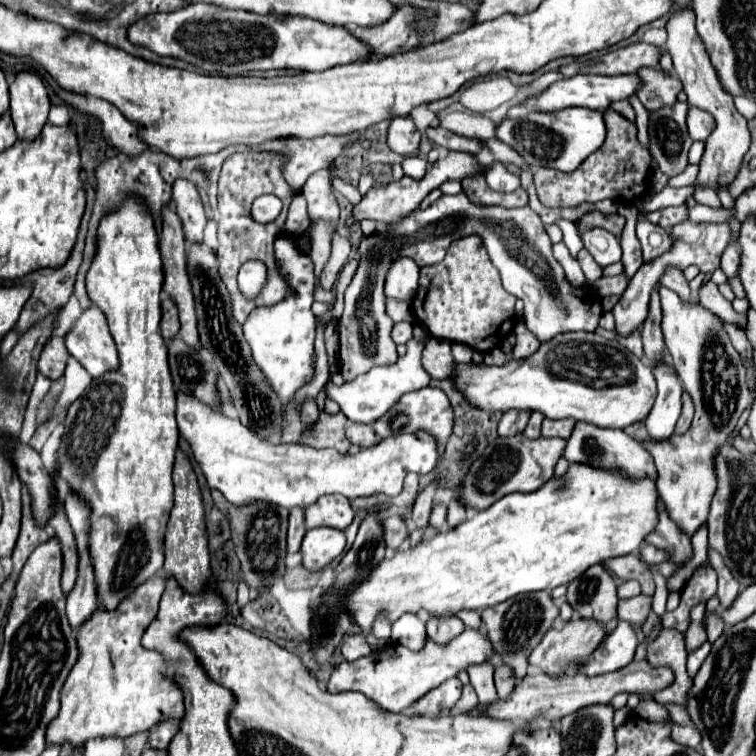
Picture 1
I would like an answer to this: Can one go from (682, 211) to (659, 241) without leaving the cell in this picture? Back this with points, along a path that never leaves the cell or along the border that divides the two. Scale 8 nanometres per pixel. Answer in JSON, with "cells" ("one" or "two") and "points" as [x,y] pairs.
{"cells":"two","points":[[643,214],[643,218],[645,218],[647,222],[659,224],[659,226],[662,226],[663,228],[665,228],[665,230],[668,231]]}

